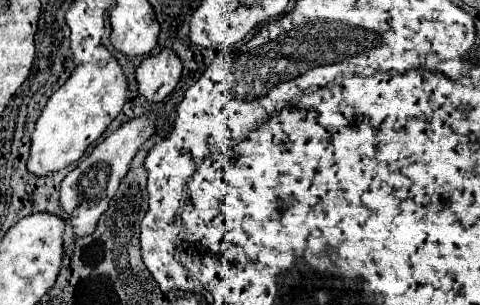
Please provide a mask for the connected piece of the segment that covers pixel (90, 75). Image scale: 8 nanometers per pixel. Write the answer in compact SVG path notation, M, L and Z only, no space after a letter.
M100 44L92 60L76 66L72 76L50 96L48 104L44 106L32 134L28 170L42 176L80 160L86 148L96 142L106 132L110 122L120 114L128 96L130 88L124 68L118 64L112 52Z

